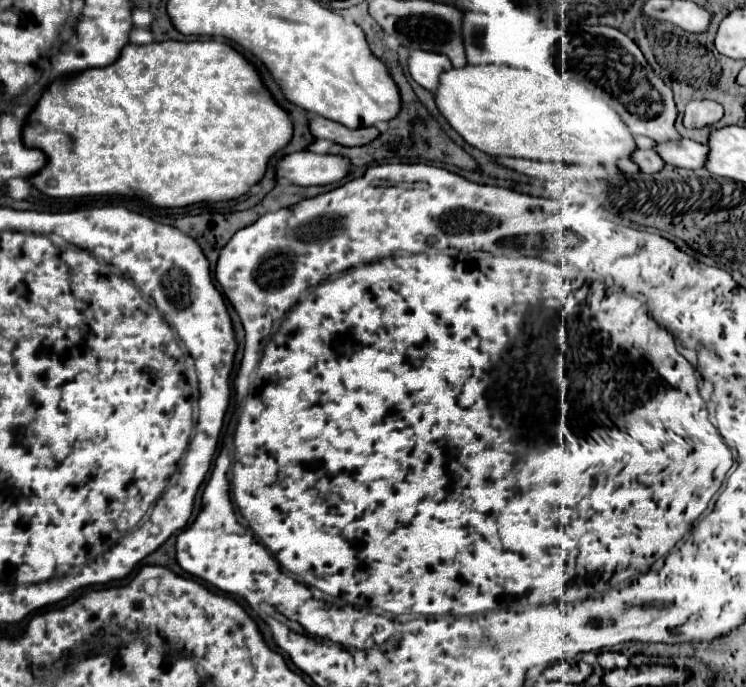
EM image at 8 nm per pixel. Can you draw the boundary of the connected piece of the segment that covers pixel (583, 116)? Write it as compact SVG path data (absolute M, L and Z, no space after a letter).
M468 65L442 73L434 97L448 123L472 147L494 157L616 163L618 159L630 159L636 151L636 141L624 121L620 121L620 115L602 97L574 79L558 83L508 65Z

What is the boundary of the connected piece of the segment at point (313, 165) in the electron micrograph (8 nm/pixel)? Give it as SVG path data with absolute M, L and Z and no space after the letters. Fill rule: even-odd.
M298 151L282 157L276 163L278 177L296 185L328 185L342 181L350 171L350 161L340 155L318 155L312 151Z

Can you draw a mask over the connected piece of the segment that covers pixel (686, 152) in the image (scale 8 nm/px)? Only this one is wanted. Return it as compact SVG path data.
M684 137L680 141L658 143L656 153L668 165L682 167L682 169L702 169L704 161L708 161L708 145L702 145Z

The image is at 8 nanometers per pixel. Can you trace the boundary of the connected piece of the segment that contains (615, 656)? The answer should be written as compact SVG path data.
M602 651L602 653L598 653L598 665L602 669L610 671L610 669L616 669L616 667L624 667L626 659L620 653L614 653L614 651Z

